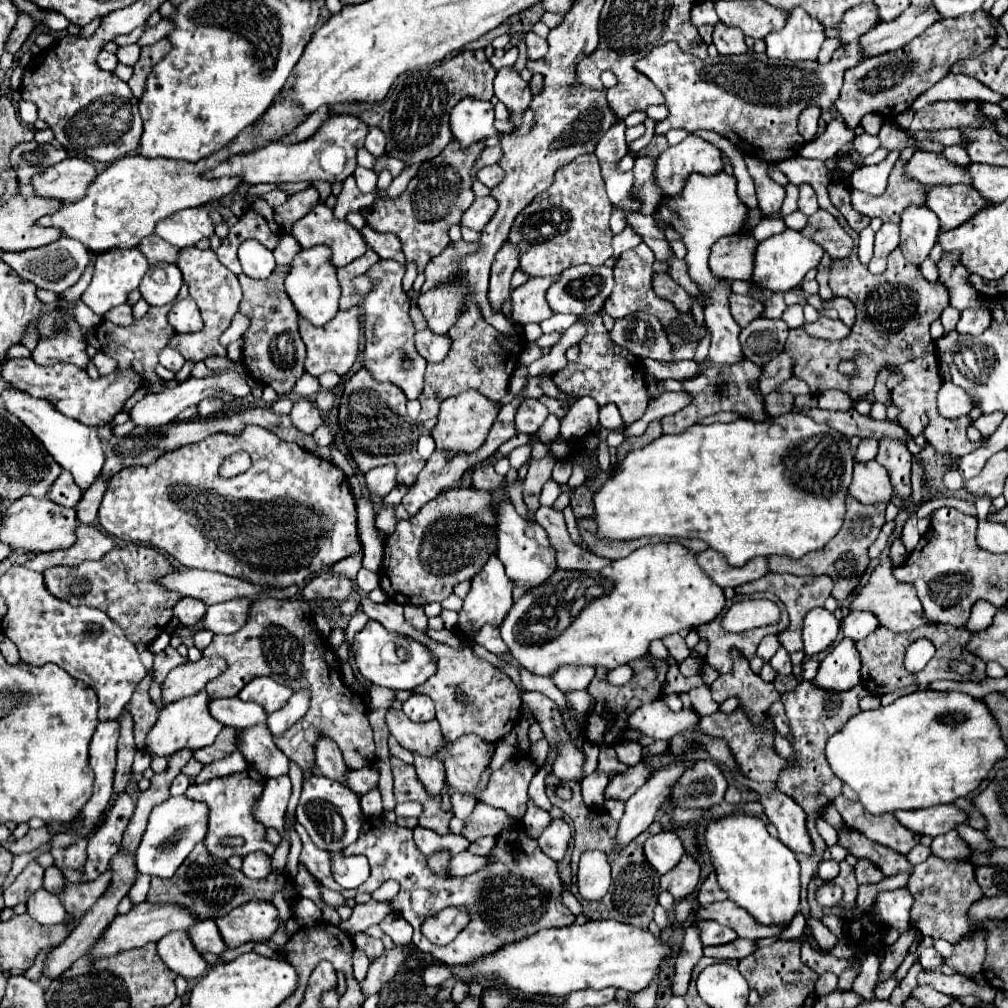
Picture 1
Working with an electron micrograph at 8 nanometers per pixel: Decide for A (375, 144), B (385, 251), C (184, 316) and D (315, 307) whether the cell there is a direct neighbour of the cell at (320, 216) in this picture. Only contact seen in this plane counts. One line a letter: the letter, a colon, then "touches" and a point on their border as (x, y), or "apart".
A: apart
B: touches (363, 237)
C: apart
D: touches (327, 246)

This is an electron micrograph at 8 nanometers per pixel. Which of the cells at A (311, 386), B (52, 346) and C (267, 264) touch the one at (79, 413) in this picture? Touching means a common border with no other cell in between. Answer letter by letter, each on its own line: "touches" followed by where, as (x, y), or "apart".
A: apart
B: touches (56, 363)
C: apart

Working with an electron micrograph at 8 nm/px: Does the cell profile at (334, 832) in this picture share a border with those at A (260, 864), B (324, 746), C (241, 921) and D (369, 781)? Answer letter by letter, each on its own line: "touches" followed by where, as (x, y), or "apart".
A: apart
B: touches (330, 778)
C: apart
D: touches (353, 791)

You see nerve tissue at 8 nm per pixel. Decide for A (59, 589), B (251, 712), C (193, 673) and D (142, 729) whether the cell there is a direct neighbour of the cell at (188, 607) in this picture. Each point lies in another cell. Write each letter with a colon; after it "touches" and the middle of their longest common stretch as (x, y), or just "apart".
A: touches (173, 606)
B: apart
C: apart
D: apart

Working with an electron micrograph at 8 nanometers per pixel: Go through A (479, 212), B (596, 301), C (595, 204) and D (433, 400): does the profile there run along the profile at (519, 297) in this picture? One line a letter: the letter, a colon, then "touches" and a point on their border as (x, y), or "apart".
A: apart
B: touches (546, 294)
C: touches (545, 275)
D: touches (518, 322)

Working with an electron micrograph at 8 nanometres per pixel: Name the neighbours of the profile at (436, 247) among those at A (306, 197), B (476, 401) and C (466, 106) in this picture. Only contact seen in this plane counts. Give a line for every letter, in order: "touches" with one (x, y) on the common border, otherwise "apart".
A: apart
B: apart
C: touches (469, 145)

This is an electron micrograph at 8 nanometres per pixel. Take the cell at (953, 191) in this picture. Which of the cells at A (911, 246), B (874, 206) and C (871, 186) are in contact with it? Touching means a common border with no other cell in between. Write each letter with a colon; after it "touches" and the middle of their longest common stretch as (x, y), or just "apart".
A: touches (935, 214)
B: touches (926, 196)
C: apart

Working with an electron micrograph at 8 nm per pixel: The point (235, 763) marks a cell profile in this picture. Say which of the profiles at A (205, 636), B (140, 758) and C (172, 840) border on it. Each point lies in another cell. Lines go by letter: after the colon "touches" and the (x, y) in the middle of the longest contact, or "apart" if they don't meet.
A: apart
B: apart
C: apart

